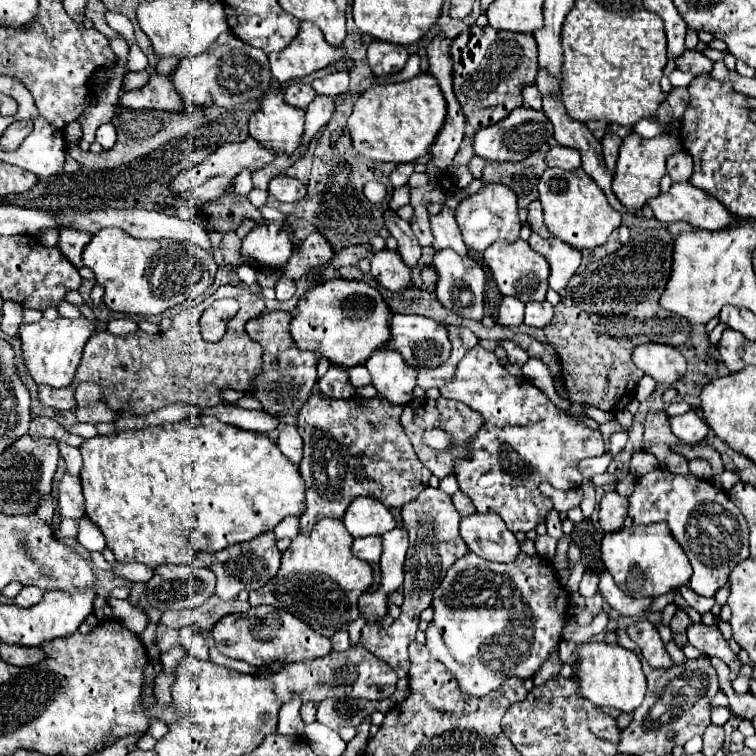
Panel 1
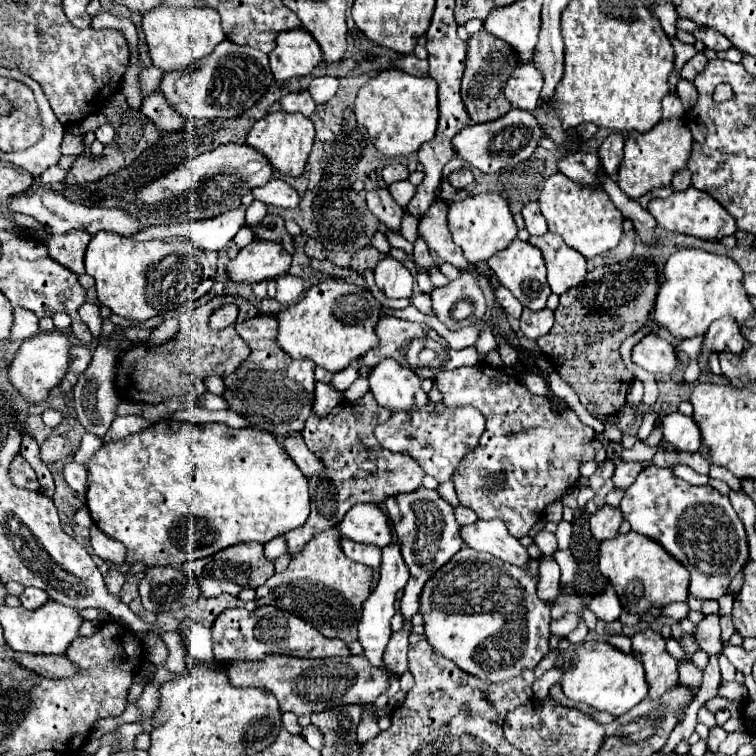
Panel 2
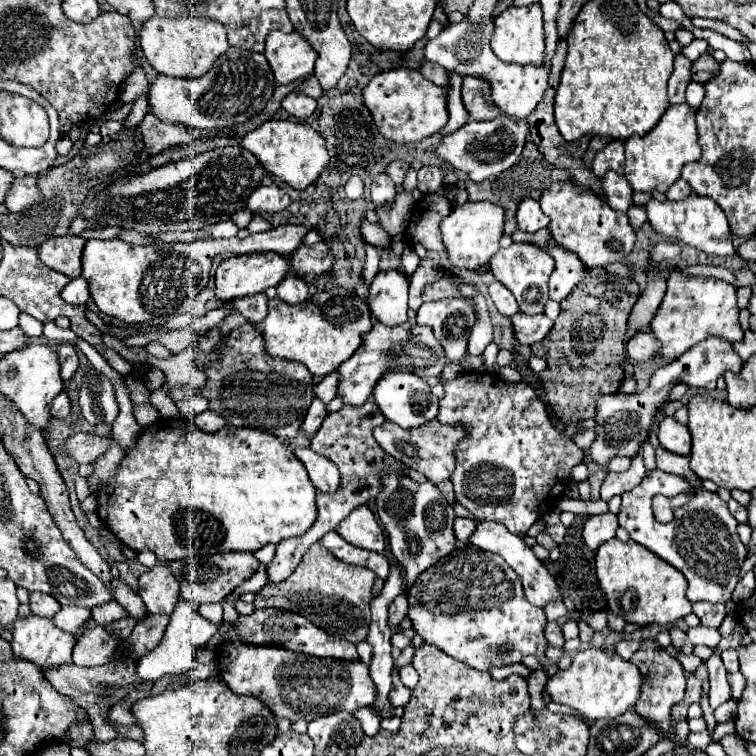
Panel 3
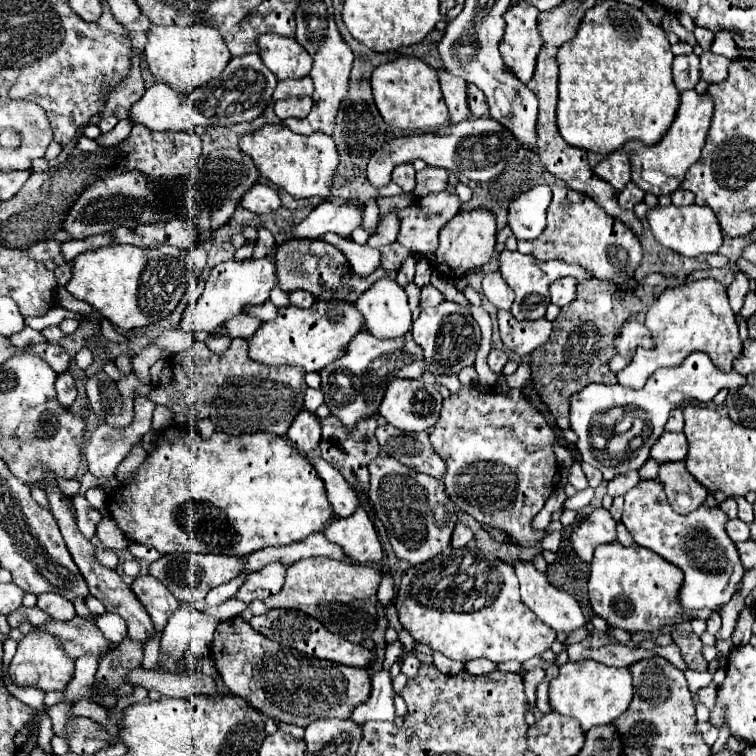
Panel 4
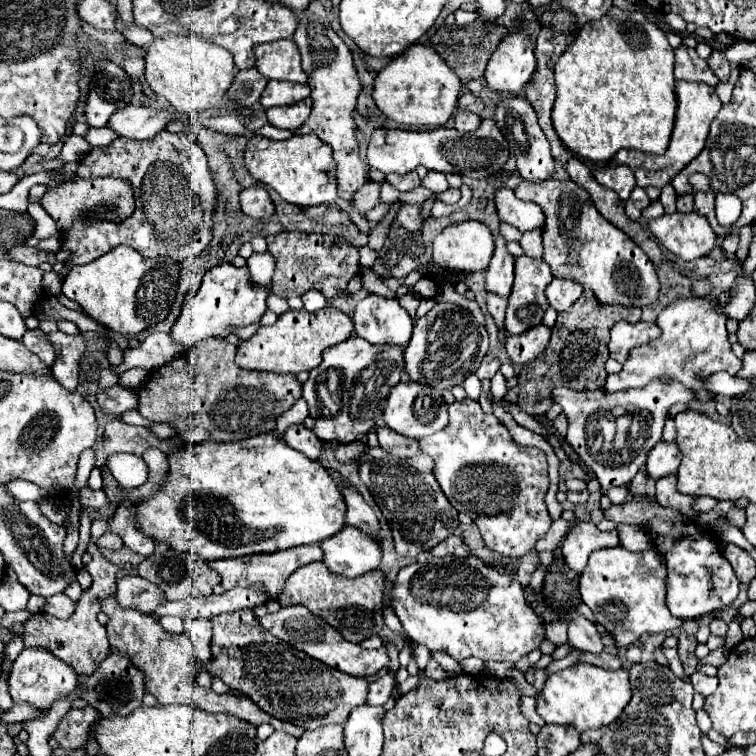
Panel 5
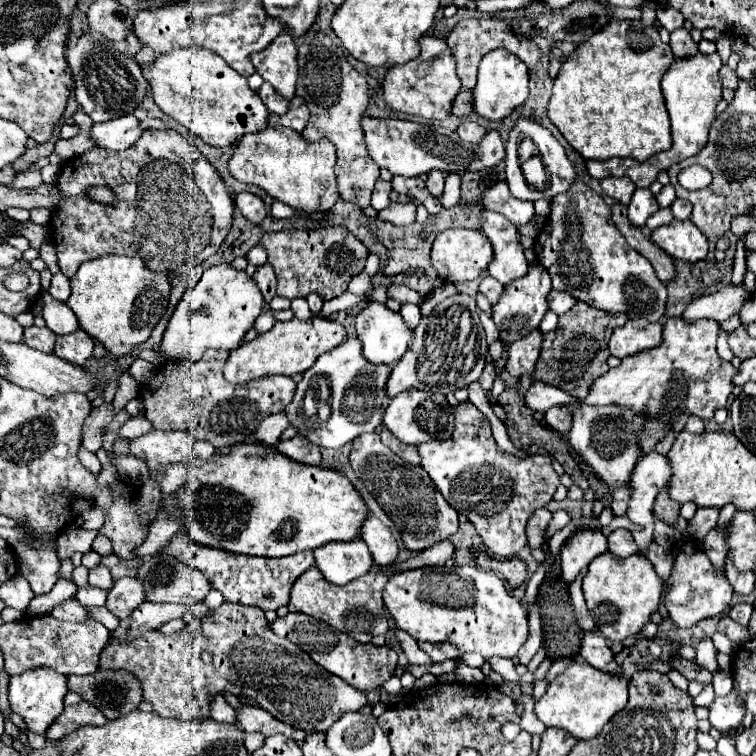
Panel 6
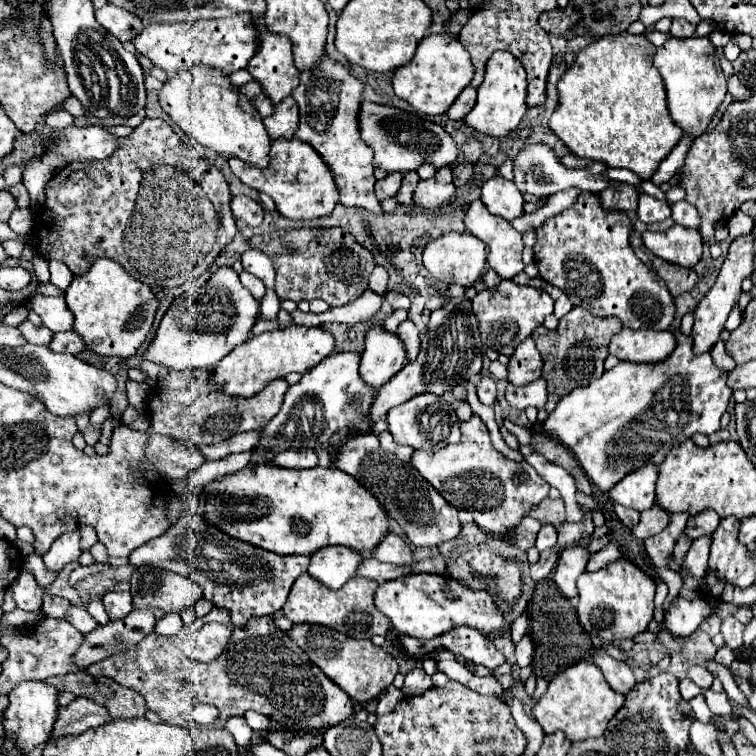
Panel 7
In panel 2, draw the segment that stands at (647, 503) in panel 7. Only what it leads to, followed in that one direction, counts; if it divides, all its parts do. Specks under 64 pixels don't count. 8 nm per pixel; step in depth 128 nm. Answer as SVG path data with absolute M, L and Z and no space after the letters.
M680 412L662 418L662 436L680 452L698 452L700 448L700 432L696 432L696 424L692 424L690 416Z

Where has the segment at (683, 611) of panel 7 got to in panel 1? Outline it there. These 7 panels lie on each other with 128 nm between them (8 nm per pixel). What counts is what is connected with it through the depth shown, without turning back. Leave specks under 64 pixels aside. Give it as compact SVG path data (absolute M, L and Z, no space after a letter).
M656 468L640 476L636 490L628 496L628 516L634 524L668 524L672 538L682 546L692 566L690 588L700 596L714 596L726 582L736 564L748 558L748 524L732 500L714 484L694 474L678 476L666 468Z

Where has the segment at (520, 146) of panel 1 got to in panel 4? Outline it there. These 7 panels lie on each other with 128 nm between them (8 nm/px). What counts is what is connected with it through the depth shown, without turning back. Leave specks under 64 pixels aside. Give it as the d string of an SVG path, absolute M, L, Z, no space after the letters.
M468 118L458 124L442 126L440 130L414 134L414 136L400 136L386 140L378 152L374 152L368 160L368 180L374 188L386 186L390 182L392 170L398 164L408 162L406 158L424 158L428 166L438 166L450 172L458 172L468 180L474 182L488 182L498 176L508 160L518 150L516 138L492 118Z

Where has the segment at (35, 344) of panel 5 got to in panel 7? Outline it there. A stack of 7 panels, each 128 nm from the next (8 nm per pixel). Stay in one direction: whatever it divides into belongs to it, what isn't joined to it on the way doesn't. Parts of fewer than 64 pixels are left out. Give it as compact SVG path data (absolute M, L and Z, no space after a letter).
M24 320L22 324L18 324L18 330L26 338L26 342L32 342L32 344L48 346L52 340L52 330L48 330L46 326L34 326L30 320Z

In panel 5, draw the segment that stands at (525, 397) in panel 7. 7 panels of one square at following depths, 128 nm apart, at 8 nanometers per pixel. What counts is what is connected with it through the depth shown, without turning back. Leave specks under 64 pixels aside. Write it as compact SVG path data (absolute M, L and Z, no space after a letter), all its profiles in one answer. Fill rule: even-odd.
M656 382L638 388L638 390L624 390L624 392L576 392L570 388L554 388L550 392L550 398L562 406L562 410L568 416L568 436L566 442L574 448L574 452L580 456L580 460L594 472L594 476L600 482L602 494L608 492L612 486L624 486L630 484L632 478L640 468L644 468L644 460L648 452L654 448L654 444L662 438L664 420L668 414L668 408L676 402L690 404L692 392L688 392L682 384L676 382ZM622 416L630 416L630 428L626 434L626 440L616 444L616 432L618 424L616 420Z

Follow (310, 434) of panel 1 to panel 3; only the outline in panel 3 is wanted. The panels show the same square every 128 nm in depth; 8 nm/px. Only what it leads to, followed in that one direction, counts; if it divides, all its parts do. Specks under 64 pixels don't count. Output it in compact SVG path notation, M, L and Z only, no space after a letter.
M368 398L368 402L362 408L342 406L338 412L328 414L324 424L316 432L316 436L310 438L310 448L314 452L318 452L320 456L326 456L328 460L332 460L338 466L338 470L342 474L342 486L340 486L340 492L334 492L332 496L328 496L324 492L318 492L318 518L316 518L316 524L312 524L312 528L304 536L298 536L298 538L292 538L292 540L282 540L276 546L276 554L270 562L270 566L266 568L268 584L280 584L282 580L286 580L296 570L296 566L300 564L304 552L314 542L318 542L320 536L334 530L340 524L340 520L344 520L356 506L368 504L372 498L376 498L380 494L382 486L380 486L378 474L380 474L380 470L384 470L384 468L390 470L390 468L382 462L384 450L376 444L376 440L372 436L372 430L376 426L380 426L384 420L386 418L376 408L376 402L372 398Z

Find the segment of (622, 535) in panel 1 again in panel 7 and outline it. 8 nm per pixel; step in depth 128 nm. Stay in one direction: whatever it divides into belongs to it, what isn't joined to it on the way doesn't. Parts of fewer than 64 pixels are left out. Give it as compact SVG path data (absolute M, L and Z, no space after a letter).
M616 560L598 572L584 572L578 582L578 620L582 628L602 642L618 642L644 632L654 618L656 584L630 560Z

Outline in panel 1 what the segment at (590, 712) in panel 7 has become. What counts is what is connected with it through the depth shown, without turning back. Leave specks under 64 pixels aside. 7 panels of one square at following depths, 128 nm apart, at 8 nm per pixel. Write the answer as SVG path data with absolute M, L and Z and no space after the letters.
M588 642L580 646L578 652L578 692L582 698L588 698L596 706L612 706L620 712L636 710L646 696L646 678L640 666L640 660L634 652L606 642Z

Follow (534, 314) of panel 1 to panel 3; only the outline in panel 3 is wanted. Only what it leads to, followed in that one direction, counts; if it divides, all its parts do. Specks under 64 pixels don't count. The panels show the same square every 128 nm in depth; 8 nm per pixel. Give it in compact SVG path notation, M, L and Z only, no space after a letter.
M546 314L540 316L512 316L512 326L514 326L514 338L520 344L534 344L540 342L552 328L552 320Z

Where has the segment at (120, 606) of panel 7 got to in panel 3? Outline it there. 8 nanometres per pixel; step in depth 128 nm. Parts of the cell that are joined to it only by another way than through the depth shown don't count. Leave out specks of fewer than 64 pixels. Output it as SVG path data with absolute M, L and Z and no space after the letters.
M156 564L140 576L138 594L150 614L172 614L176 602L180 600L178 590L180 584L176 584L176 578L166 564Z

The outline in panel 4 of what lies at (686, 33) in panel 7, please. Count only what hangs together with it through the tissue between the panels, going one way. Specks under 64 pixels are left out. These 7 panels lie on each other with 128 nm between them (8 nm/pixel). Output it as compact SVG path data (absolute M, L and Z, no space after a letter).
M688 54L688 56L674 58L672 74L674 74L674 84L680 92L694 88L700 82L700 60L698 60L698 56Z

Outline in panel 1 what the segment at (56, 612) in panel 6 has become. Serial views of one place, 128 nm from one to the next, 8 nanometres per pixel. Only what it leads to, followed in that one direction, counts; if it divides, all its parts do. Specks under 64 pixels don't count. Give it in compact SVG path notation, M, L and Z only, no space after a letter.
M24 586L20 590L20 594L14 598L14 604L22 606L22 608L30 608L30 606L38 604L42 600L42 596L44 596L44 592L40 588L36 588L36 586Z

